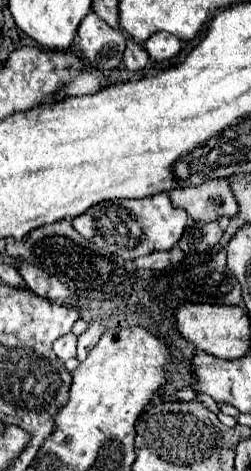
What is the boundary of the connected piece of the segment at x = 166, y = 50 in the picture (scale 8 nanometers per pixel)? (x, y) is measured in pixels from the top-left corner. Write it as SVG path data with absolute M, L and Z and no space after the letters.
M156 32L144 42L144 48L154 60L168 60L180 52L180 40L170 32Z

